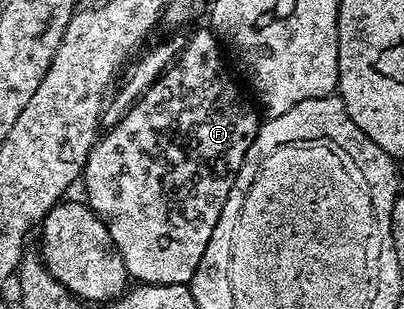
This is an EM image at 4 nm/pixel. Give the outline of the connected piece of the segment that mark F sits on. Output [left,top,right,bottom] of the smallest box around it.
[80,28,260,285]

